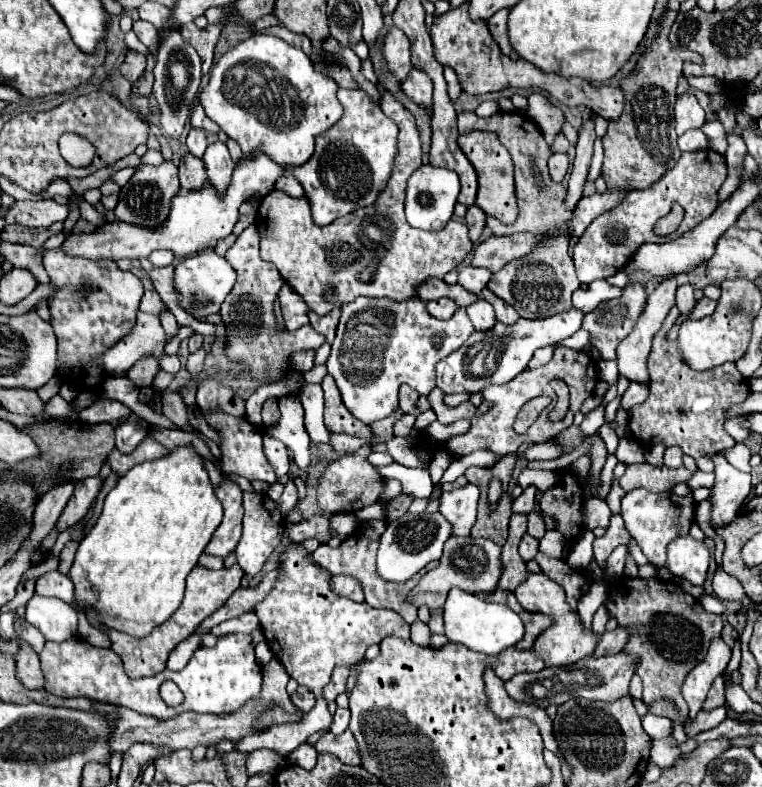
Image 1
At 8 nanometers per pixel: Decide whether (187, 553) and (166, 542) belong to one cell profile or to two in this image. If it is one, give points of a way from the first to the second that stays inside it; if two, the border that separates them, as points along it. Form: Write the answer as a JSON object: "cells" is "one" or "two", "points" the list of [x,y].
{"cells":"one","points":[[177,548]]}

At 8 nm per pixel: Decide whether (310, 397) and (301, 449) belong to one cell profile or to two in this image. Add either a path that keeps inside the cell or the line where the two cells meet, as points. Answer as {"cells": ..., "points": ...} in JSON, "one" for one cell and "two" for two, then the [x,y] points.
{"cells":"two","points":[[298,395],[299,400],[301,401],[301,404],[304,408],[304,425],[307,429],[307,432],[309,433],[312,442]]}

